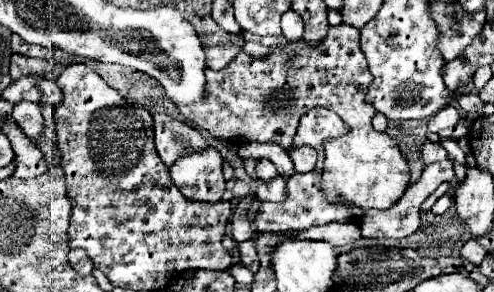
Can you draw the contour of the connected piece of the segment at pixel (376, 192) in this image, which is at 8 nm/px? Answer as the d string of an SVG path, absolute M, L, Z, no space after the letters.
M338 24L328 28L328 36L318 46L308 46L304 40L298 42L286 42L282 46L274 46L272 54L266 58L252 58L244 52L240 52L224 70L206 70L206 100L198 106L184 106L180 108L182 116L194 124L198 124L202 130L210 132L214 138L224 142L276 142L288 151L296 172L306 173L314 170L317 162L317 153L313 148L303 146L292 148L292 136L298 128L298 120L310 110L310 108L328 108L334 110L344 122L350 126L350 132L340 138L330 138L324 142L324 170L322 170L322 190L324 196L332 202L346 200L348 204L368 210L368 208L390 208L408 188L408 164L398 148L398 142L390 138L384 132L376 132L372 128L372 118L376 110L364 102L364 94L368 84L372 82L372 74L368 72L366 58L360 50L360 32L352 26Z

